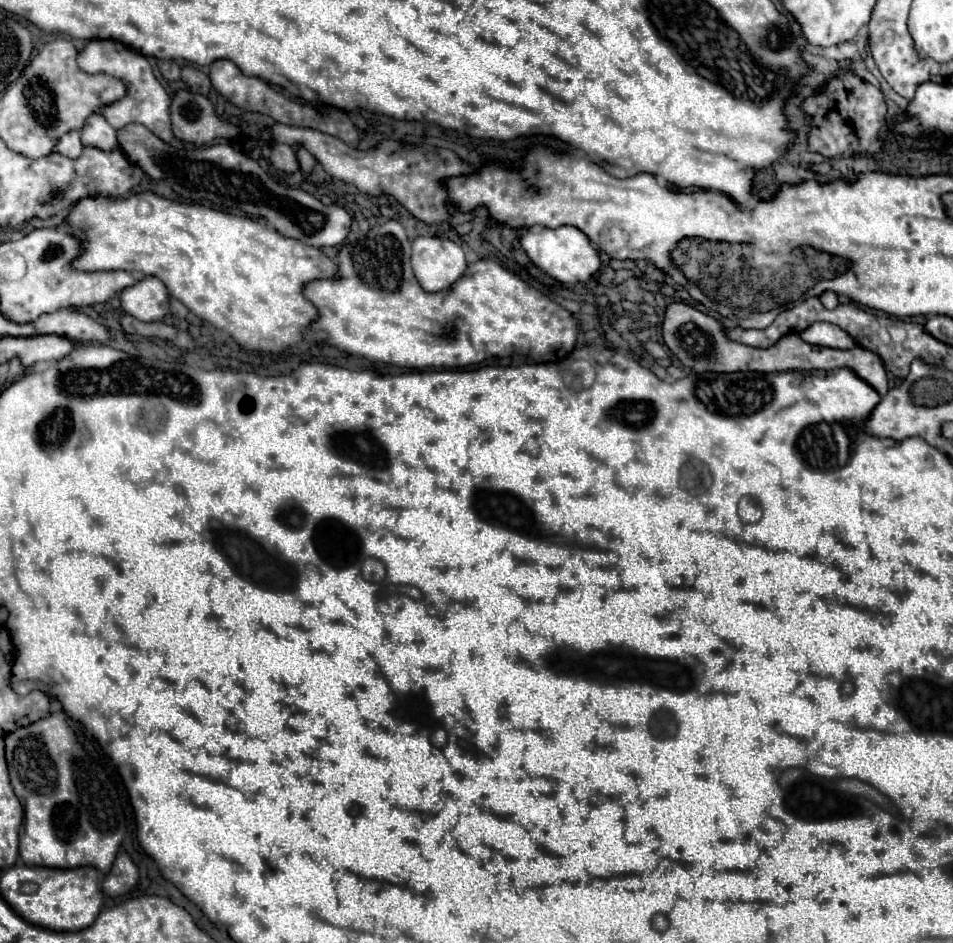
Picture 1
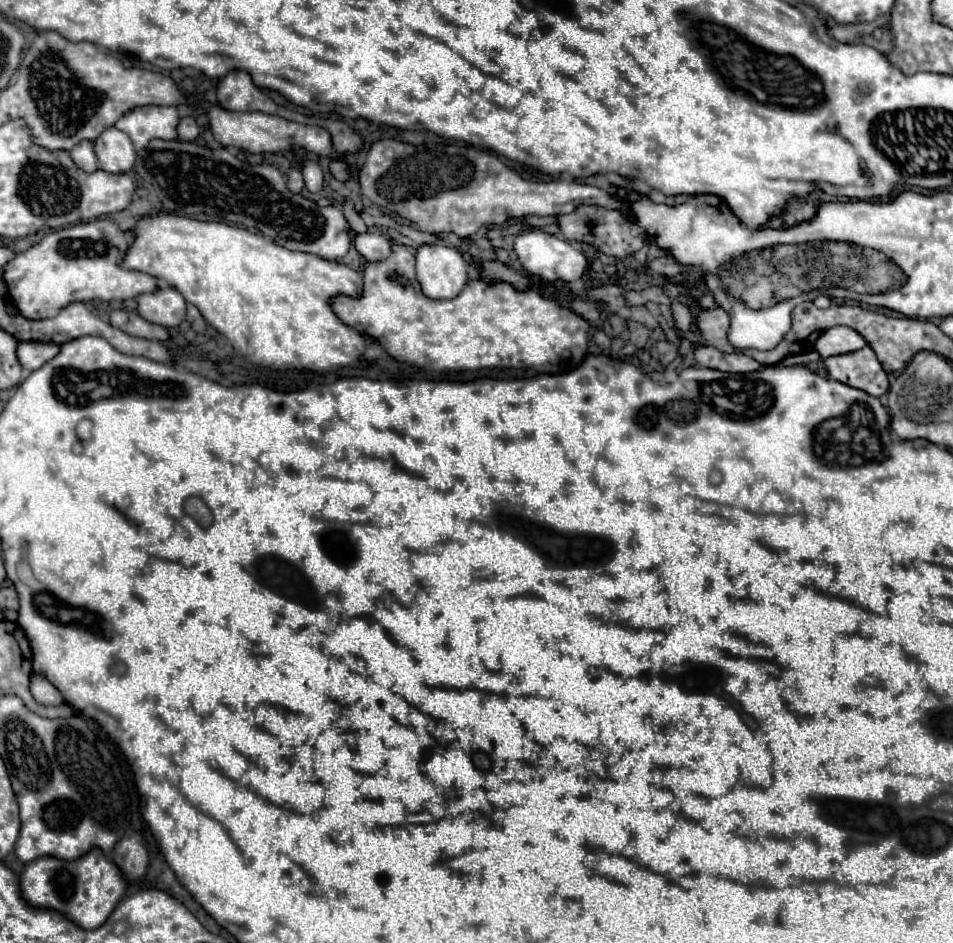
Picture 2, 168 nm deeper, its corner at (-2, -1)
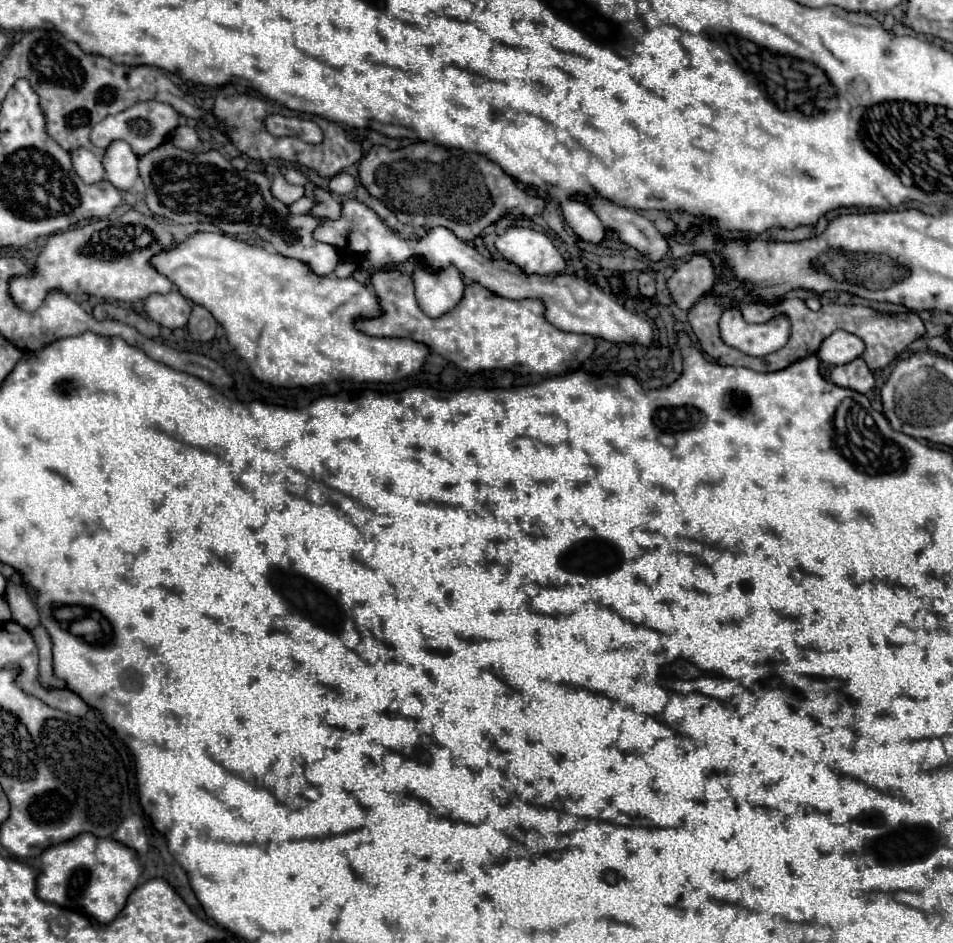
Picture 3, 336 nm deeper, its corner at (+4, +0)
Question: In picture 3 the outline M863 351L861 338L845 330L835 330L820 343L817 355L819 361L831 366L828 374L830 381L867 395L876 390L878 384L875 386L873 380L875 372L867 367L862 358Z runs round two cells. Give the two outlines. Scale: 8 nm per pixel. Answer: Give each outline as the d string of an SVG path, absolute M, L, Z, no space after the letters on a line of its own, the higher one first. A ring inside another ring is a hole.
M835 330L820 343L817 355L819 361L834 366L862 357L863 351L864 343L861 338L845 330Z
M857 357L855 360L847 362L847 364L831 366L828 374L830 381L837 386L850 388L864 395L876 390L878 386L878 384L875 386L873 376L876 376L875 372L867 367L862 357Z

